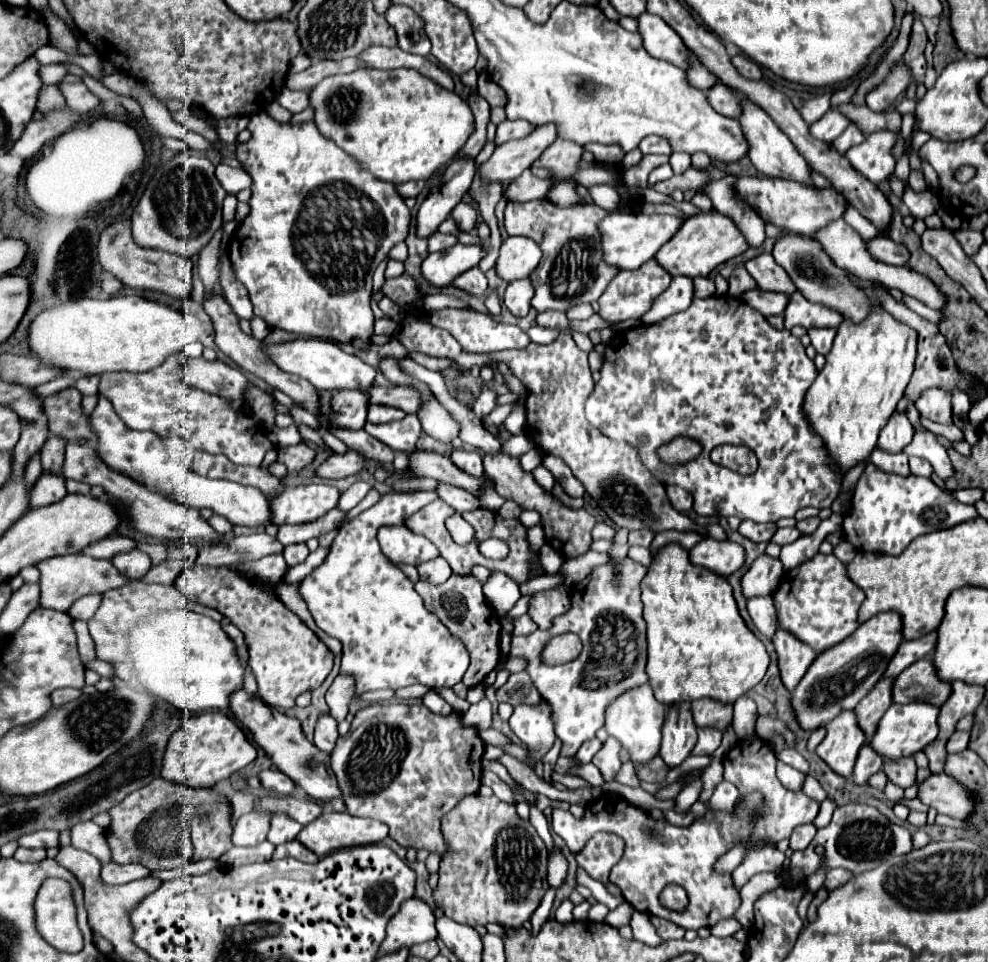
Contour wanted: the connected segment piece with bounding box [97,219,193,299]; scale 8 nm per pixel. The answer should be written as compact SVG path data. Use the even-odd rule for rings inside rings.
M127 219L111 223L101 233L97 253L99 253L101 267L105 271L113 273L127 287L163 291L163 293L167 293L167 295L171 295L175 299L185 299L191 293L191 267L193 267L191 261L181 257L181 255L175 255L175 253L139 247L131 239L131 223Z

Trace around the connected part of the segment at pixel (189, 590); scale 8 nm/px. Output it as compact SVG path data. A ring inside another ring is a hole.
M189 541L181 543L185 553L185 569L177 579L179 591L201 605L217 609L243 635L249 647L249 665L257 677L259 697L271 707L293 707L295 697L303 691L319 687L333 667L333 653L317 639L303 621L291 613L277 597L265 595L259 587L247 585L247 579L225 567L195 565L197 547Z

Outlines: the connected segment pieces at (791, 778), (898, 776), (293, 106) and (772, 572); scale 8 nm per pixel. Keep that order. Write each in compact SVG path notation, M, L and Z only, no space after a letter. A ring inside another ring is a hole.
M779 761L777 763L777 779L783 783L785 789L789 789L789 791L801 791L805 775L801 771L785 765L783 761Z
M905 757L905 759L899 759L899 761L887 761L883 771L887 773L889 781L907 789L911 785L915 785L915 773L917 773L917 767L915 767L915 759L913 757Z
M285 89L283 93L279 93L277 101L285 109L289 109L291 113L299 113L299 111L303 111L309 105L309 97L307 97L305 91L289 91L289 89Z
M763 553L761 557L757 557L753 561L751 569L741 579L743 595L747 599L755 597L755 595L769 595L777 587L781 575L783 575L781 559L775 559L775 557L769 557Z

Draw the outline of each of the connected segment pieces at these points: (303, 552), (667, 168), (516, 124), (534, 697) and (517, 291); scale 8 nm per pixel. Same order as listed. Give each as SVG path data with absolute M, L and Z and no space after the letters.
M305 543L285 547L285 553L283 553L283 557L285 557L285 561L287 561L289 567L293 567L293 565L297 565L297 563L303 563L307 555L309 555L309 549L307 549Z
M669 163L659 165L659 167L655 167L655 169L651 171L651 175L649 175L649 185L655 185L655 183L665 181L665 179L669 179L669 177L673 177L671 165L669 165Z
M515 119L515 121L503 121L501 125L497 125L497 139L495 143L501 145L501 143L507 143L511 139L521 139L525 137L527 133L531 133L535 127L529 123L529 121L523 121L523 119Z
M525 671L509 675L507 683L497 689L495 693L497 701L505 701L509 705L519 705L519 703L539 703L539 691L535 689L533 681Z
M529 277L511 281L505 289L505 305L515 317L525 317L529 313L531 299L533 299L533 285Z

